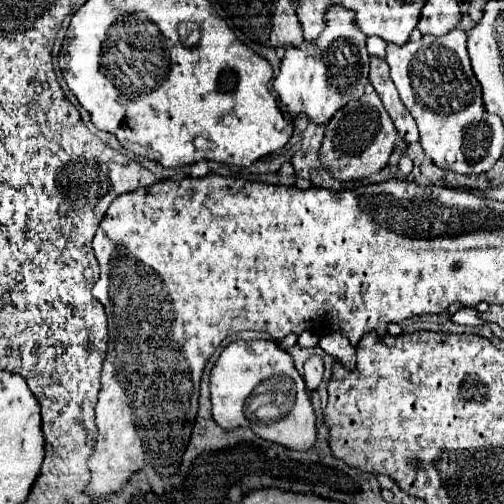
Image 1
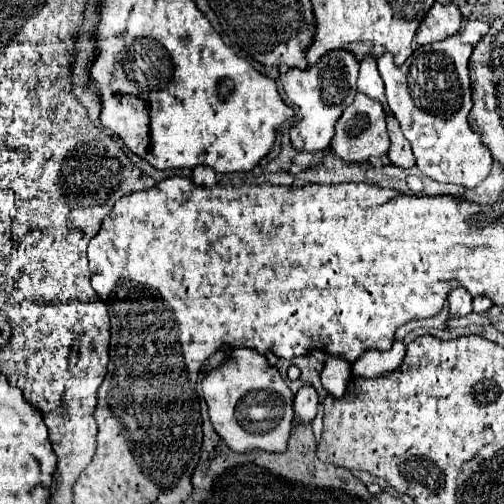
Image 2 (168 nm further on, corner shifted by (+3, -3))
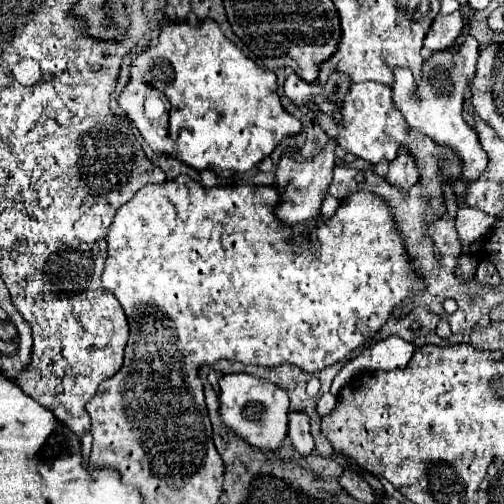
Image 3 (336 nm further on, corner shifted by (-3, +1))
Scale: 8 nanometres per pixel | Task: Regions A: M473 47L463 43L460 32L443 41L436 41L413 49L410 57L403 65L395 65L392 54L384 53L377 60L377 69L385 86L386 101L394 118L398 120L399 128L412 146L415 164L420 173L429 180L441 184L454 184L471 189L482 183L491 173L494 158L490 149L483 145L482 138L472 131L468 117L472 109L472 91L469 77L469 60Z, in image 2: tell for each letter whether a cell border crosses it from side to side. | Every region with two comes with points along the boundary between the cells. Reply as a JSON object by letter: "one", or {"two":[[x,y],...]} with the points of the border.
{"A":"one"}

